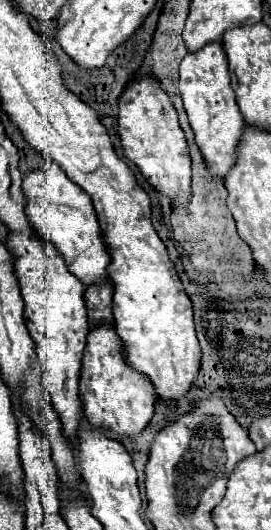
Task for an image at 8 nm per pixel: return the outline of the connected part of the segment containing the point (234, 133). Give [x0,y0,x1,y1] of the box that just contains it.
[179,43,245,179]

